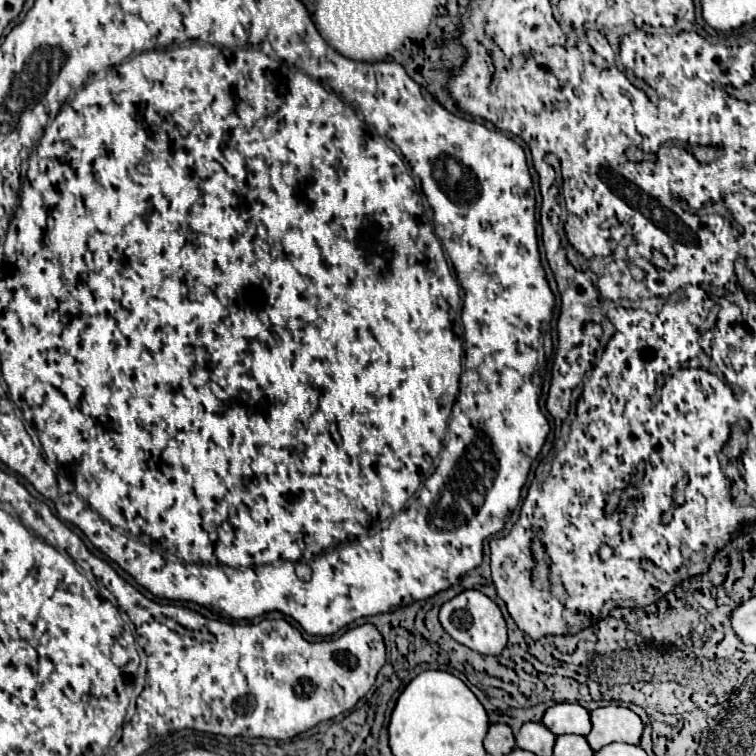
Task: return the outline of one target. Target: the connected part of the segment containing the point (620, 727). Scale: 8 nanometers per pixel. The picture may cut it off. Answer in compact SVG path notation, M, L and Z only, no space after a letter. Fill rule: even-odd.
M606 706L590 712L592 732L586 736L590 748L596 752L612 742L640 744L644 724L638 714L624 706Z

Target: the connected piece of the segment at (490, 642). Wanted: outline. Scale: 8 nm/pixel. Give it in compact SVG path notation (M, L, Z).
M464 590L462 594L448 600L440 608L440 624L456 642L468 646L470 650L474 650L478 654L498 656L504 650L506 642L508 642L506 622L500 614L500 608L488 596L484 596L478 590Z

